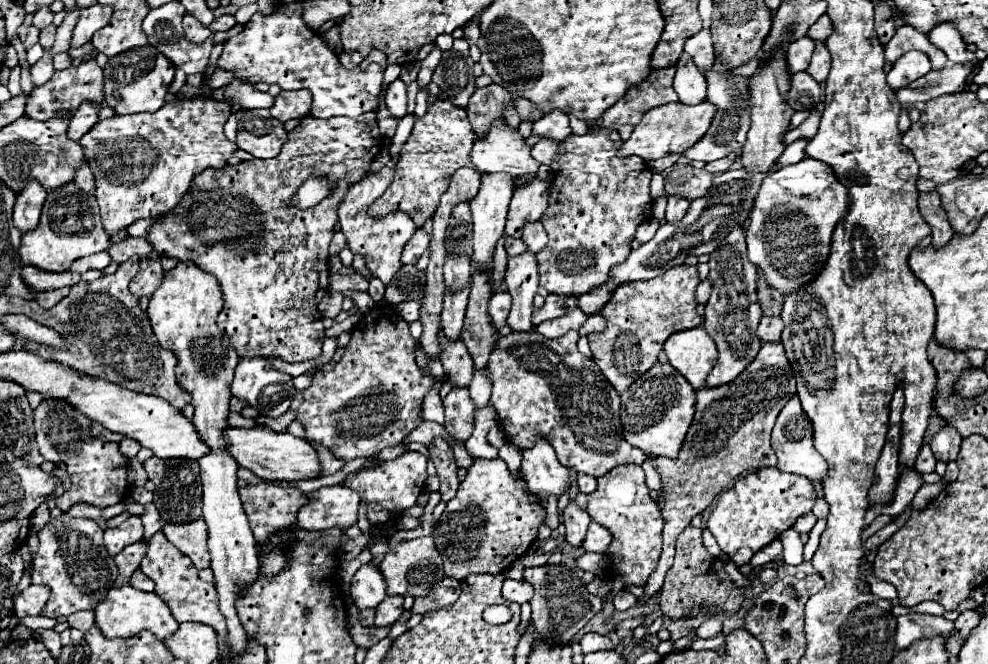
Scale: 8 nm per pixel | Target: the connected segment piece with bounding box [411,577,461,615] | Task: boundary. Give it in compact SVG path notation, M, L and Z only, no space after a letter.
M443 577L441 583L437 583L431 593L427 593L425 597L419 597L415 599L415 605L411 609L411 613L421 613L425 615L427 611L431 609L437 609L437 607L445 607L445 605L451 605L455 603L455 599L459 597L461 593L461 583L453 577Z

